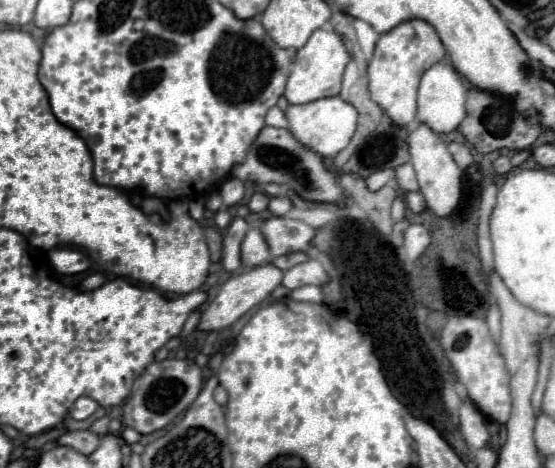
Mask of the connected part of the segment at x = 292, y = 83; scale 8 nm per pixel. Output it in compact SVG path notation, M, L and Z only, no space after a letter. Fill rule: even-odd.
M316 29L310 35L308 43L302 49L298 49L296 61L292 65L292 73L290 73L288 83L286 83L284 97L288 99L290 105L300 105L300 103L316 101L320 97L338 95L340 85L342 85L342 73L344 73L344 67L346 67L348 59L350 59L348 49L346 49L342 37L336 31Z

